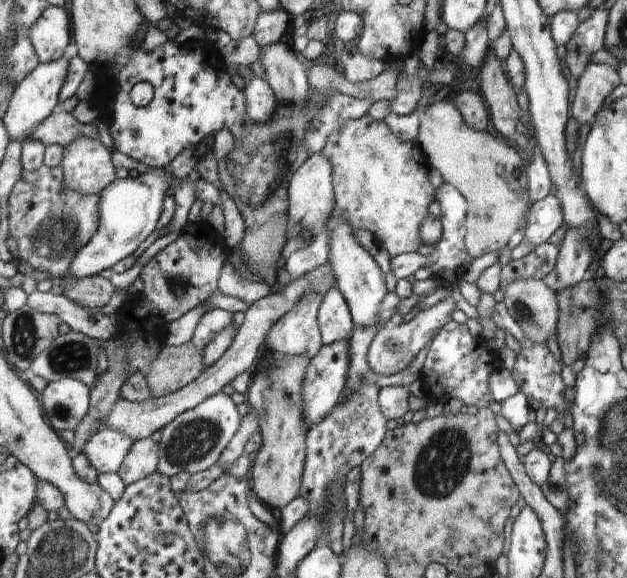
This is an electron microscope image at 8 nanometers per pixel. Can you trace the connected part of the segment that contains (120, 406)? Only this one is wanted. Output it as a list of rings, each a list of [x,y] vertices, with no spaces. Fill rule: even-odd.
[[[328,261],[321,267],[316,267],[314,271],[302,275],[300,279],[292,281],[288,287],[281,290],[274,289],[271,294],[256,303],[250,305],[245,312],[245,319],[237,329],[236,335],[228,350],[216,361],[212,363],[210,368],[206,367],[204,373],[197,379],[194,379],[188,386],[182,387],[181,390],[173,394],[164,395],[163,397],[150,396],[148,399],[140,402],[130,402],[120,398],[110,409],[110,413],[104,419],[104,425],[118,431],[124,431],[132,437],[132,440],[140,440],[151,437],[153,433],[160,431],[166,427],[170,421],[173,421],[186,411],[193,409],[196,405],[203,403],[208,397],[212,397],[216,393],[223,391],[226,385],[229,385],[238,375],[248,371],[254,361],[258,359],[258,350],[265,344],[266,337],[272,329],[272,325],[278,322],[290,309],[296,307],[296,303],[312,291],[318,291],[322,295],[326,295],[330,289],[335,287],[334,273],[332,273],[332,265]]]

